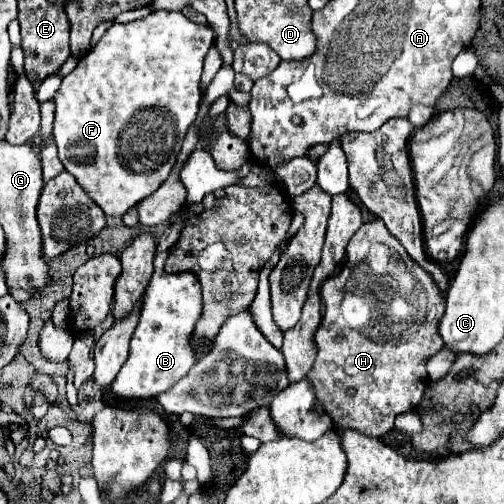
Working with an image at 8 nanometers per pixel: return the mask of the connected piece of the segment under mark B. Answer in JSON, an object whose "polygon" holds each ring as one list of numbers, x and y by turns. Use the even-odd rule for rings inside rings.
{"polygon":[[168,251,158,253,154,259,154,273,152,281,148,285,148,293,144,293,144,301,140,307,140,319,136,325,136,331,130,341,130,355,126,363,122,365,120,373,116,375,112,383,112,393,120,399,150,399,158,397,160,393,166,393,172,389,182,377,188,375,192,365,196,363,194,351,190,347,190,337,194,331,194,323,198,321,202,313,202,295,200,295,200,281,194,273,166,273,164,271,164,261,168,257]]}

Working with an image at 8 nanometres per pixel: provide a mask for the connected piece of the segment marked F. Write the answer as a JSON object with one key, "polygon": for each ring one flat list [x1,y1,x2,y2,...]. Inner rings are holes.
{"polygon":[[154,11,144,19,112,25,96,47,78,59,74,75,62,79,68,83,62,87,64,93,74,93,74,113,62,113,60,161,108,217,122,217,166,181,184,135,196,119,202,97,198,87,202,61,212,45,214,31,210,25,194,23,176,11]]}

